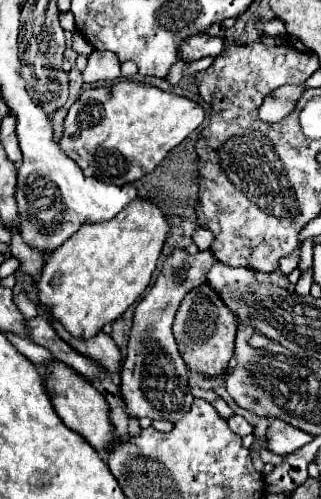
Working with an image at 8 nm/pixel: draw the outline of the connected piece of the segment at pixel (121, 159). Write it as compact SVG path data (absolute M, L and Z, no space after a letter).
M122 80L112 88L100 86L82 92L66 114L60 146L84 168L86 176L96 176L110 184L130 184L150 174L202 122L204 108L198 102L150 84Z

